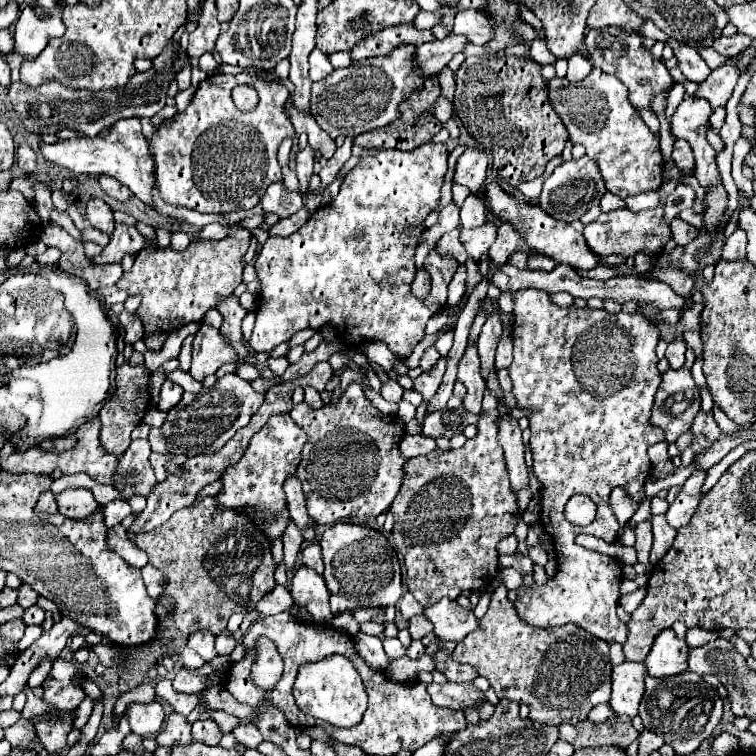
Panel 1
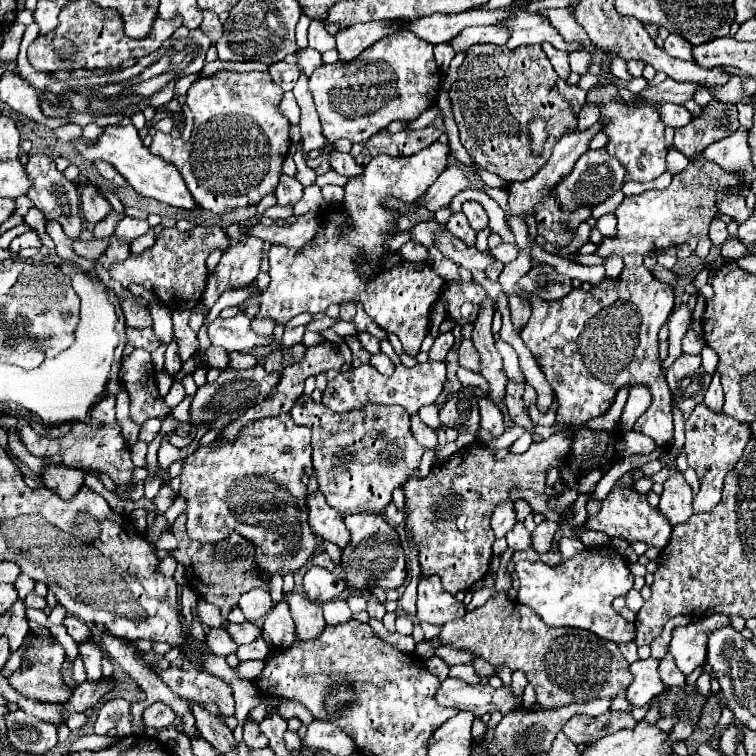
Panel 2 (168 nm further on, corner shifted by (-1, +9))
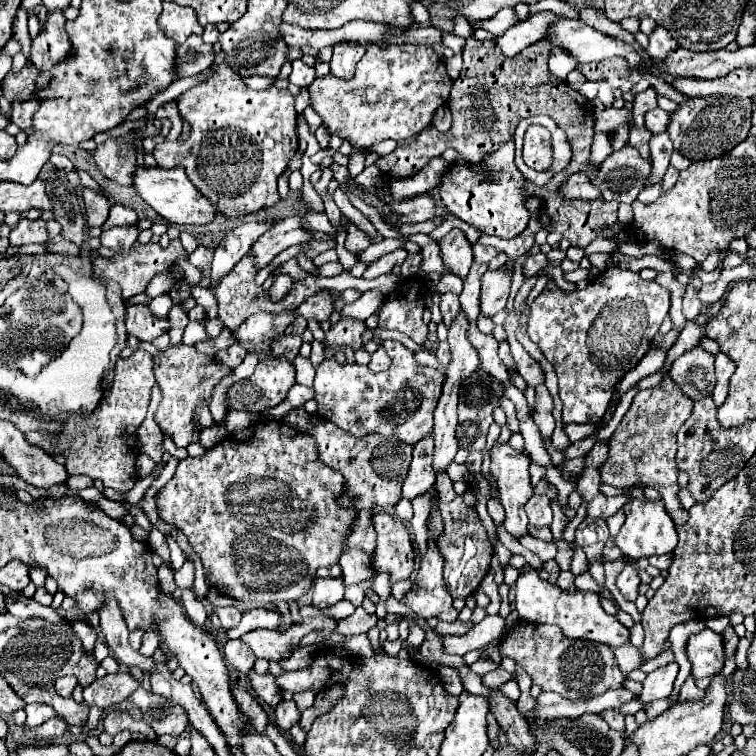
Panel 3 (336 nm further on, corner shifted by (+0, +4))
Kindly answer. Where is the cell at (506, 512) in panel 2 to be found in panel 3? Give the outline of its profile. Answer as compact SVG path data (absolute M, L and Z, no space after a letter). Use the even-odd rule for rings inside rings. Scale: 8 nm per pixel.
M489 499L489 503L487 503L487 511L489 511L491 519L495 521L495 525L501 525L501 523L503 523L503 519L505 519L505 511L503 511L499 499Z

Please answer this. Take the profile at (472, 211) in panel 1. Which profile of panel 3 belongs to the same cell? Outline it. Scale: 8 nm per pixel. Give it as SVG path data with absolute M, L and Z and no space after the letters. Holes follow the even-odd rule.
M509 139L497 151L487 153L483 157L483 161L477 163L477 165L463 165L463 163L449 165L441 178L439 188L443 205L455 217L477 227L481 233L497 235L497 237L503 237L503 239L517 237L527 227L531 213L525 207L525 201L529 199L529 195L525 195L525 191L523 191L525 179L519 173L514 159L515 141ZM474 169L493 169L491 173L495 173L495 177L492 181L478 182L474 178L474 173L477 173ZM499 169L503 169L503 171L499 171ZM495 179L499 179L499 181L495 181Z

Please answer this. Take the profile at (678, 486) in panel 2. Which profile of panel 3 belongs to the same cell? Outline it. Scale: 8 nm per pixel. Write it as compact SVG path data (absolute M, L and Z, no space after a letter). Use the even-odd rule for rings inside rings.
M665 375L663 385L639 391L631 403L631 409L625 413L623 421L615 429L613 437L607 441L609 455L599 467L601 481L613 487L653 487L661 493L665 509L671 515L675 525L685 525L687 511L679 505L677 493L677 431L689 417L693 401L679 389L679 385Z

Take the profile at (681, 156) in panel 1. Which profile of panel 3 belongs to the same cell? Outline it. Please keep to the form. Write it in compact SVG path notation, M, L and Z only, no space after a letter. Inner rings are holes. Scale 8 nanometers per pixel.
M709 95L687 99L671 113L667 133L683 157L691 161L707 161L725 155L735 145L739 145L751 129L751 99L731 97L731 95Z

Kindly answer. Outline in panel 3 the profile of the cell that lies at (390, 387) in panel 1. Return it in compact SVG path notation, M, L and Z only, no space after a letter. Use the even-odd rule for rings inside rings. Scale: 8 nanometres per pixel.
M379 347L379 349L371 355L369 369L375 371L375 373L379 373L379 371L387 371L387 369L389 369L389 355L385 353L383 347Z

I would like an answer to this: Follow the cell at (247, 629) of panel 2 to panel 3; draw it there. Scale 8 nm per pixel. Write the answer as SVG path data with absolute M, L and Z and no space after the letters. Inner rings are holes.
M325 617L305 619L305 623L293 625L285 633L277 633L277 631L269 631L269 629L249 631L241 637L241 641L249 645L249 649L257 655L257 659L283 661L283 659L289 659L293 655L293 651L299 647L299 641L305 633L309 633L313 629L333 627L335 623L337 623L335 619L325 619Z

